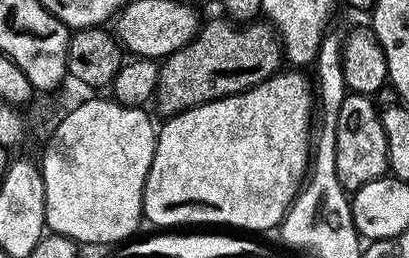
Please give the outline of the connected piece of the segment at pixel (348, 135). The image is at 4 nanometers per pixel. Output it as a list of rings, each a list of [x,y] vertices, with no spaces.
[[[348,93],[338,120],[337,173],[341,185],[349,193],[361,191],[366,185],[389,174],[388,142],[381,108],[367,95]]]

